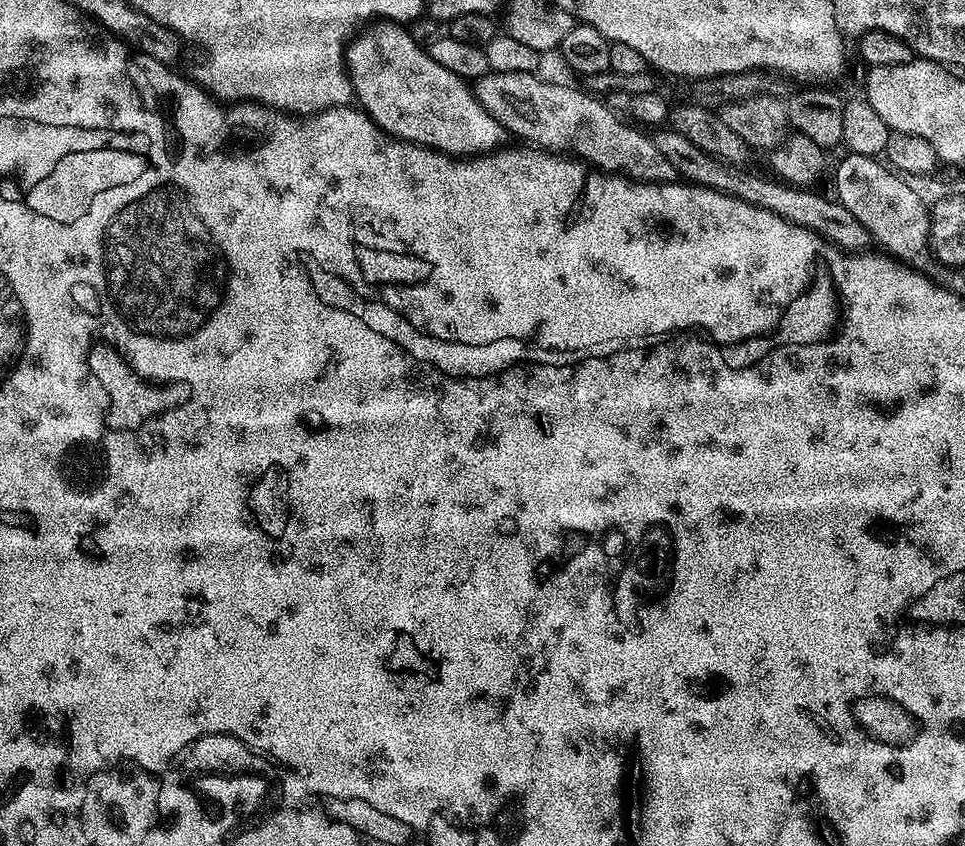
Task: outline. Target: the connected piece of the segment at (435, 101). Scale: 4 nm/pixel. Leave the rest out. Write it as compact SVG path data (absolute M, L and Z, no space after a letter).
M376 22L349 43L346 63L355 103L380 127L381 133L405 140L407 144L419 144L453 158L480 158L495 153L498 146L505 143L504 127L480 105L469 81L450 74L446 66L438 66L438 62L430 58L427 47L420 45L408 30L395 22Z

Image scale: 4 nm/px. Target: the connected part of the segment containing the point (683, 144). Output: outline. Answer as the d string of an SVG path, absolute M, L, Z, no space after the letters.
M671 128L657 131L653 135L655 146L662 154L666 155L670 164L674 166L677 175L687 183L700 184L705 188L713 188L718 192L724 192L729 196L739 198L750 205L756 205L760 209L770 210L789 224L801 225L821 236L821 239L828 241L832 247L839 248L845 254L860 254L865 251L867 244L871 245L873 239L871 234L846 210L846 206L839 204L839 201L826 198L816 190L793 186L776 178L772 180L752 174L745 167L725 164L719 159L709 155L690 142L688 138L674 131Z

